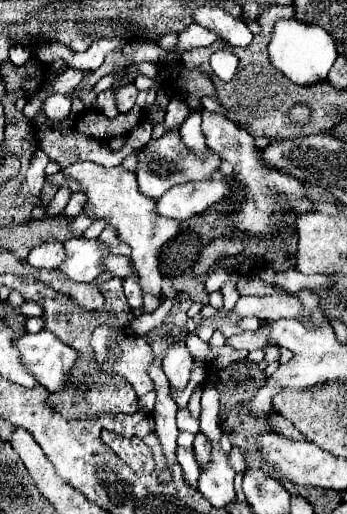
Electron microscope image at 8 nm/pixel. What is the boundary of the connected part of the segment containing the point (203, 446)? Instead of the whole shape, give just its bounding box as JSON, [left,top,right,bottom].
[194,433,212,469]

